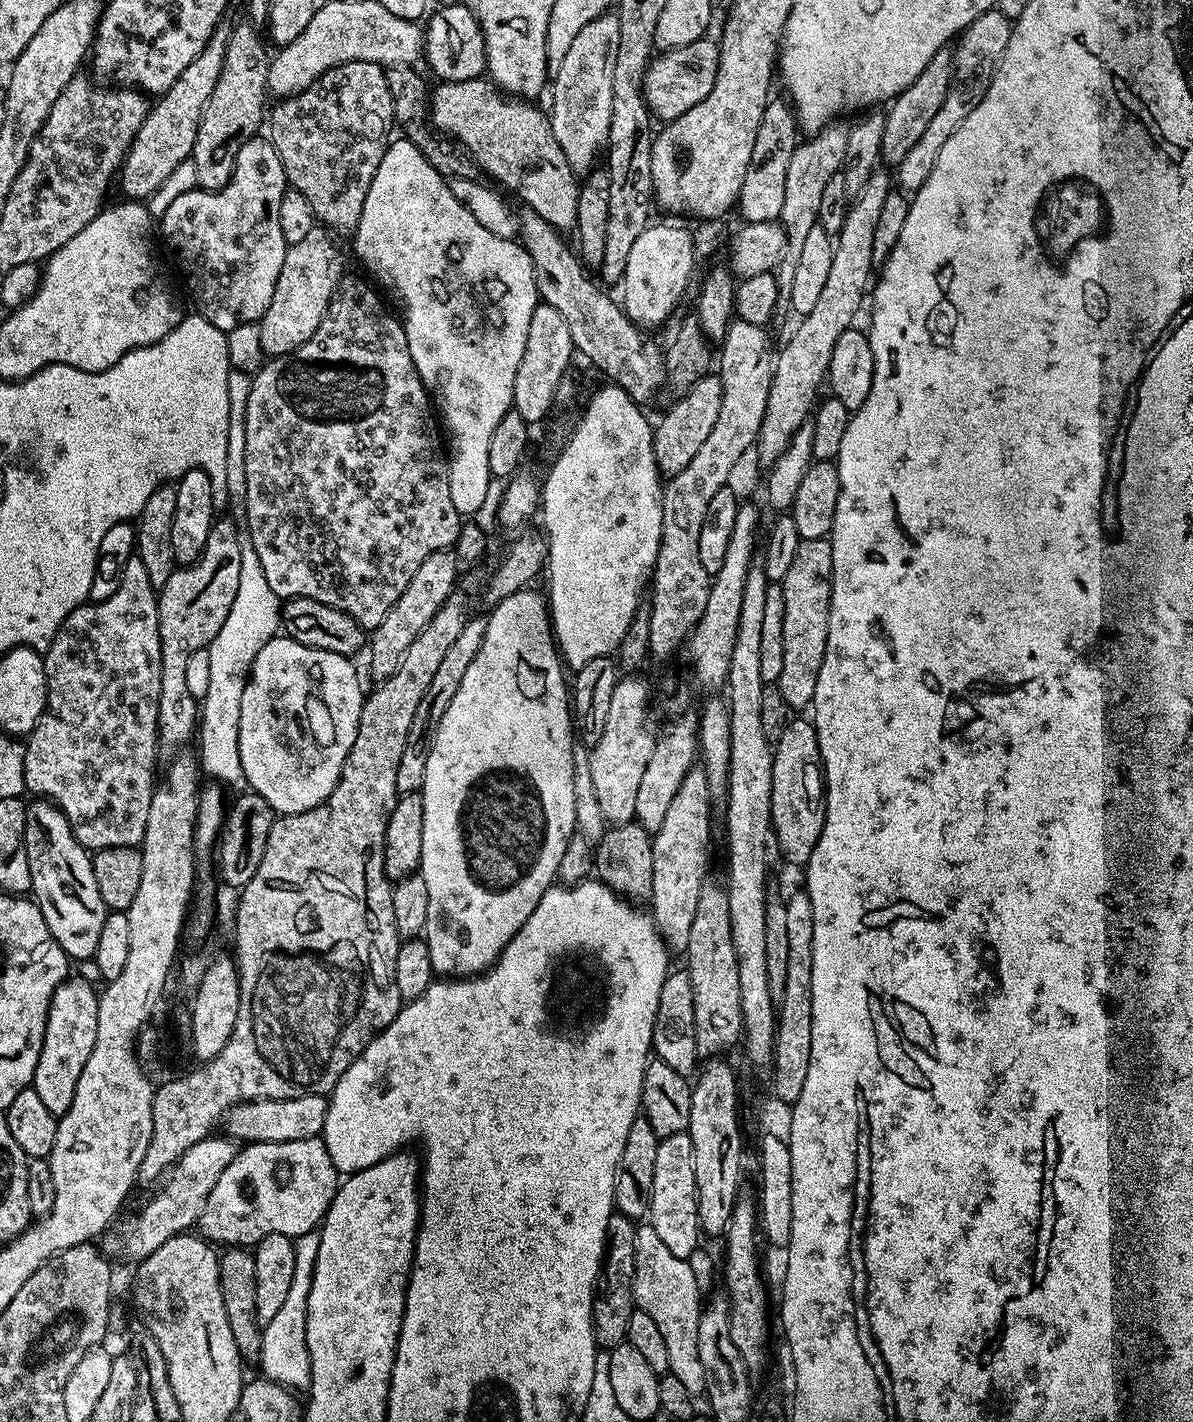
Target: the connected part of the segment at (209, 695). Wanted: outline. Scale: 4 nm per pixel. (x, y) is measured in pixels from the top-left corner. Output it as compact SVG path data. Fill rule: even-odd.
M245 554L242 558L242 575L238 578L238 594L234 597L234 606L230 606L230 614L226 614L226 622L222 622L222 630L218 630L218 634L214 638L214 642L208 645L208 653L210 654L210 687L206 690L202 701L202 715L198 720L198 744L200 740L200 752L198 751L198 763L205 777L211 778L213 781L219 782L221 785L227 786L229 789L236 788L240 790L245 787L244 771L242 770L242 762L238 754L238 718L242 714L242 690L246 690L248 685L248 677L252 675L252 663L258 654L258 650L262 650L262 646L266 646L266 642L270 642L273 636L277 635L278 629L282 624L282 600L274 594L274 590L270 590L270 582L266 582L266 574L262 574L262 562L258 562L258 558L254 554Z

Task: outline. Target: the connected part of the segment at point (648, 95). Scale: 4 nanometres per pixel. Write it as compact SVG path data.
M705 38L690 42L690 46L661 51L659 55L645 67L642 91L653 117L660 119L661 116L661 121L667 122L686 114L690 106L698 106L698 102L702 102L702 98L714 90L720 45L715 39Z

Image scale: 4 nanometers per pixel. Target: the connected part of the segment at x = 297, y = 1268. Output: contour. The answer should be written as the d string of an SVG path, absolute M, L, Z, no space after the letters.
M319 1231L307 1232L295 1237L294 1243L294 1279L290 1281L290 1290L286 1294L283 1305L278 1314L270 1318L270 1322L263 1325L260 1337L262 1350L258 1367L261 1368L263 1379L272 1380L276 1384L283 1384L293 1390L307 1390L312 1384L310 1374L310 1354L306 1346L306 1306L312 1285L312 1271L314 1262L318 1258Z

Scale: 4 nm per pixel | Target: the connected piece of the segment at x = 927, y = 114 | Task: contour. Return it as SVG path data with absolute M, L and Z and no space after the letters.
M943 48L938 50L938 54L934 54L934 58L930 58L926 70L922 70L922 74L918 74L918 78L914 78L914 82L910 82L910 86L906 86L906 90L902 90L900 95L887 105L884 115L886 127L882 133L880 154L885 165L898 166L902 158L906 158L908 151L918 143L918 138L922 138L930 118L934 118L938 106L944 101L945 92L949 91L951 75L952 52Z

